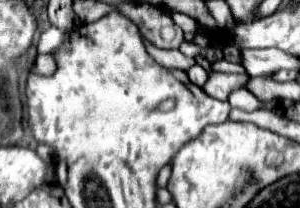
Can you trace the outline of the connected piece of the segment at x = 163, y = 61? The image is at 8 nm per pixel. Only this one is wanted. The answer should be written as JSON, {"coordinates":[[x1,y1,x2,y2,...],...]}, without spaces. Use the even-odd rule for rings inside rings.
{"coordinates":[[142,38,142,40,147,52,154,58,157,63,165,66,166,68,187,71,191,66,195,64,194,58,185,56,178,49,158,49,147,39]]}

